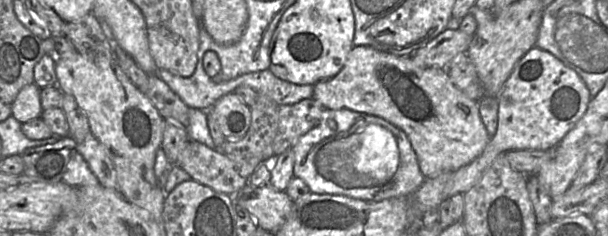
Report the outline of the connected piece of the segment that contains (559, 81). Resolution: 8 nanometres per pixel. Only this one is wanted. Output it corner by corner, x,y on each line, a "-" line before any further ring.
533,47
515,64
497,99
498,125
495,135
480,156
458,171
447,173
443,200
471,189
500,154
510,150
554,149
585,114
592,97
574,70
551,53

